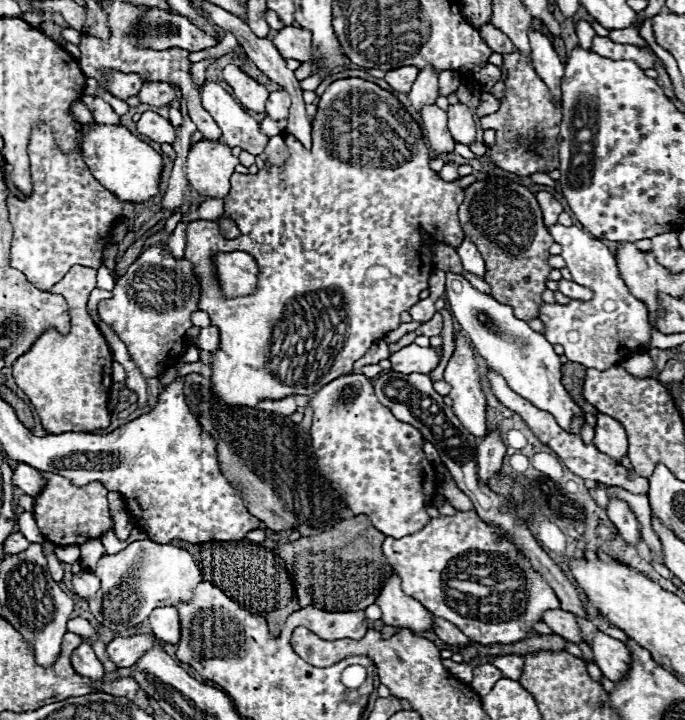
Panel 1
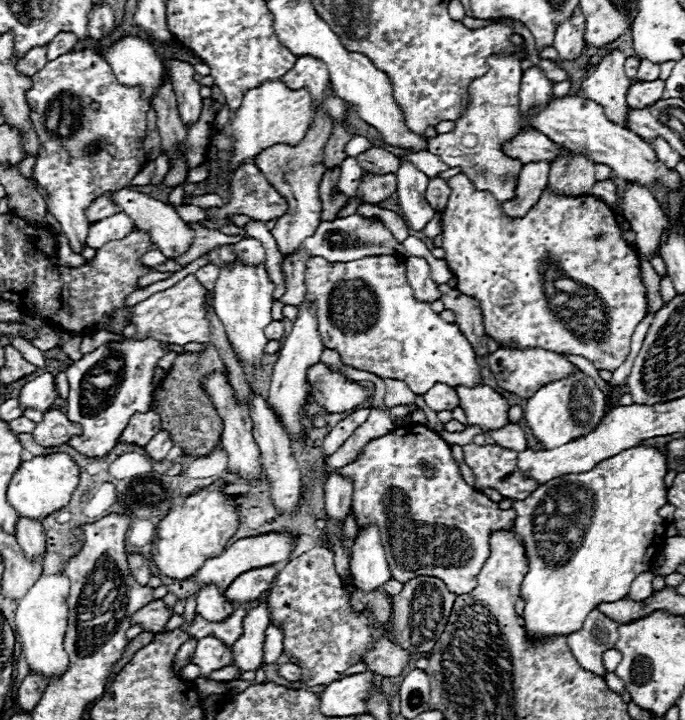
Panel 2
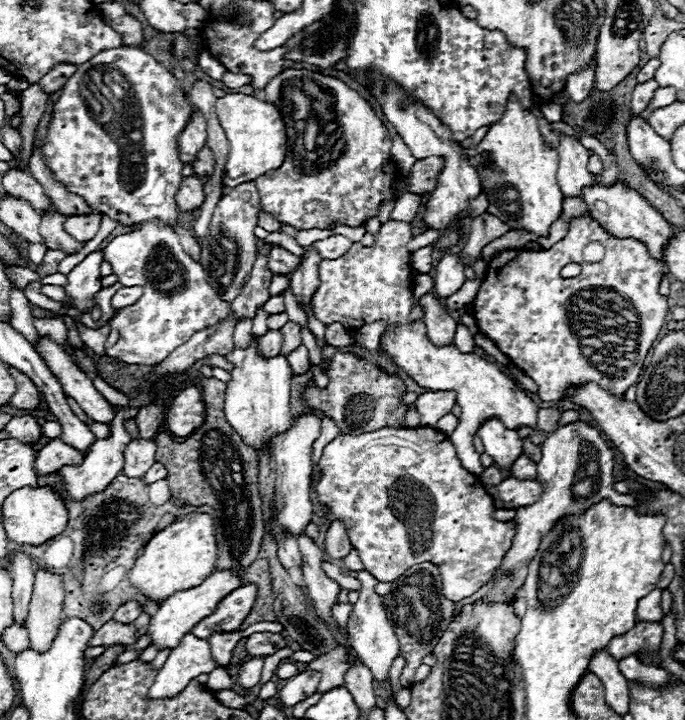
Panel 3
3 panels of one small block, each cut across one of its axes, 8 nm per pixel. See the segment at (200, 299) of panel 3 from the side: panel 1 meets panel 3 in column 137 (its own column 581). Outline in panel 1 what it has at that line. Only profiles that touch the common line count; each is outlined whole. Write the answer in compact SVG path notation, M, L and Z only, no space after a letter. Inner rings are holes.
M552 224L548 226L548 232L562 246L560 256L564 256L574 282L588 286L594 292L594 298L590 302L570 300L566 306L544 304L540 308L540 320L546 326L546 340L550 340L552 344L562 344L564 354L570 362L578 362L586 368L596 370L606 370L632 356L640 348L648 350L648 338L652 332L648 308L642 300L632 296L624 280L620 278L614 252L578 226Z

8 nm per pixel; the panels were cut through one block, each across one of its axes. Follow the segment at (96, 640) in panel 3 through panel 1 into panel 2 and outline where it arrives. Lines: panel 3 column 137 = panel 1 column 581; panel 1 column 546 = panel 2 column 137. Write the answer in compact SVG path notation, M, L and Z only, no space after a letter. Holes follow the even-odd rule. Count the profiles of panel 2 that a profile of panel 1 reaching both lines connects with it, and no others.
M156 600L152 604L146 604L144 608L140 608L132 616L132 626L138 624L138 626L142 626L142 630L156 634L156 632L162 632L164 630L164 626L166 626L166 622L170 620L172 614L174 612L172 610L166 610L166 606L164 606L162 600Z

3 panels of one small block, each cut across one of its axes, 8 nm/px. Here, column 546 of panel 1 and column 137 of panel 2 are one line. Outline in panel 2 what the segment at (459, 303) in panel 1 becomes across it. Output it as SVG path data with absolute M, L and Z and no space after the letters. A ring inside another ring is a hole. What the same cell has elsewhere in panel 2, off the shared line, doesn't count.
M130 340L110 342L96 348L90 354L84 354L68 370L70 396L66 416L82 426L82 436L74 436L68 444L88 458L104 458L116 446L120 434L128 426L130 418L136 412L148 412L152 402L152 374L158 360L166 352L182 353L182 346L171 344L160 348L158 340Z

